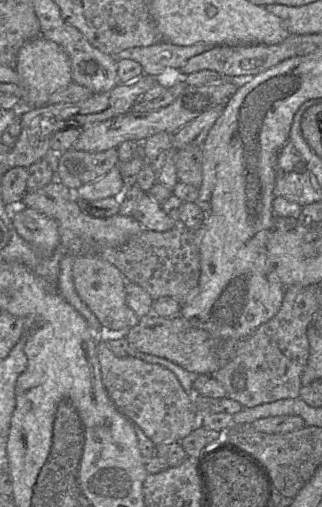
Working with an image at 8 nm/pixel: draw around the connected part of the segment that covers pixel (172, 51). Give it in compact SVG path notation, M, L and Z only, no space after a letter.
M161 41L151 46L133 47L114 55L117 61L131 59L141 64L143 73L156 77L166 68L181 68L191 57L212 49L216 44L198 42L182 46Z

